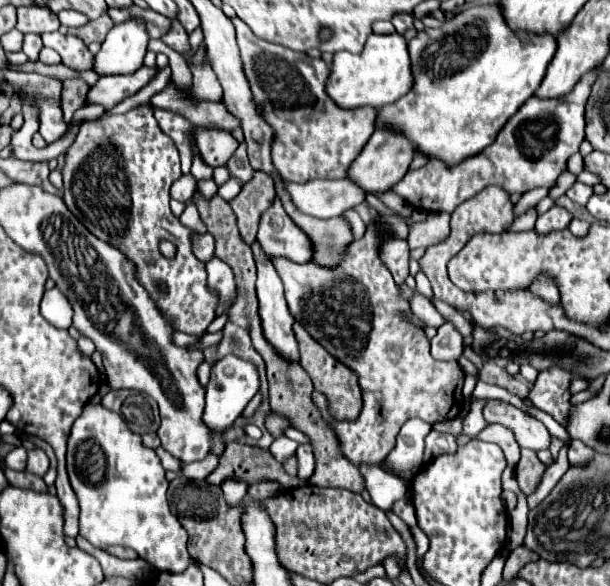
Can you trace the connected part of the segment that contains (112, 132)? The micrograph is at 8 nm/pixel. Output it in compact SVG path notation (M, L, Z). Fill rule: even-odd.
M144 103L124 115L112 115L106 119L82 123L74 145L64 157L64 203L82 221L82 225L88 227L92 235L98 239L108 237L106 241L116 241L116 247L124 253L124 257L134 263L136 279L176 331L202 335L214 319L216 297L206 289L204 263L198 261L192 253L194 231L184 227L180 219L170 211L170 185L180 177L180 173L180 155L174 141L158 127L158 121L154 119L154 107L150 103ZM162 239L174 243L174 257L164 257L160 253L158 245Z

